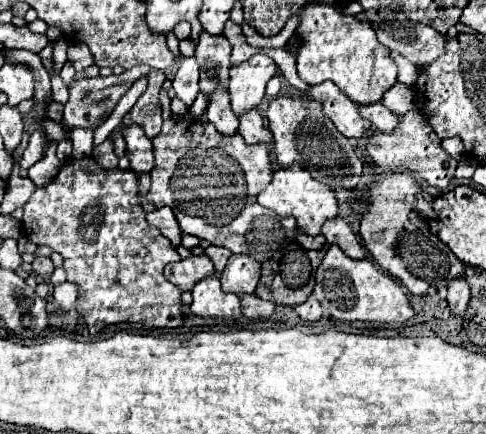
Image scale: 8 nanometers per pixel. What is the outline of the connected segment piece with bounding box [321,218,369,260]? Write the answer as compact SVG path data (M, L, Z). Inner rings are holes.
M335 218L335 220L327 220L327 224L323 224L321 228L321 234L325 236L327 244L337 244L349 258L353 260L363 260L369 256L369 252L365 250L365 246L361 244L359 236L351 230L351 226L341 220L341 218Z

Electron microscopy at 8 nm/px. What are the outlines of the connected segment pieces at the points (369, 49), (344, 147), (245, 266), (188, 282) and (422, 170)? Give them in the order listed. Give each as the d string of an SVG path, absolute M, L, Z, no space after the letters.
M307 4L301 8L301 24L297 28L303 46L297 52L297 72L307 84L333 80L353 102L365 106L383 100L383 94L397 84L397 64L375 36L369 22L345 16L333 6Z
M277 96L267 108L267 120L273 134L273 152L281 168L289 168L295 162L309 170L315 180L363 174L363 162L355 152L353 142L335 128L335 124L323 114L323 106L317 100Z
M233 254L221 274L221 286L233 294L253 294L261 276L261 264L243 254Z
M201 254L201 256L191 256L175 264L167 264L165 278L173 282L175 286L179 286L181 290L193 290L197 282L211 276L213 272L215 268L213 268L211 258L207 254Z
M411 110L399 118L399 126L391 134L375 132L367 140L367 152L373 162L385 172L415 172L421 180L435 188L447 188L451 182L457 160L453 160L443 148L439 136L435 136L433 128L427 124L427 118L419 110Z

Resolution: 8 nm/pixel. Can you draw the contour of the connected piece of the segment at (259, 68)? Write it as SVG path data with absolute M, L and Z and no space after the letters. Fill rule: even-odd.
M255 54L247 62L231 68L229 96L235 116L243 116L245 112L259 106L265 96L265 86L275 74L277 66L265 54Z

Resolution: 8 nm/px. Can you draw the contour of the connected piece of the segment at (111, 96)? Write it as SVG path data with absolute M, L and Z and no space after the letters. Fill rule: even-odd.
M135 66L131 70L125 70L123 74L119 76L97 76L97 78L81 78L81 80L75 80L71 86L69 86L69 102L65 104L65 114L63 114L63 124L67 124L69 128L97 128L101 124L101 118L105 112L113 112L115 104L119 102L119 98L133 86L135 80L147 76L153 68L149 66Z

